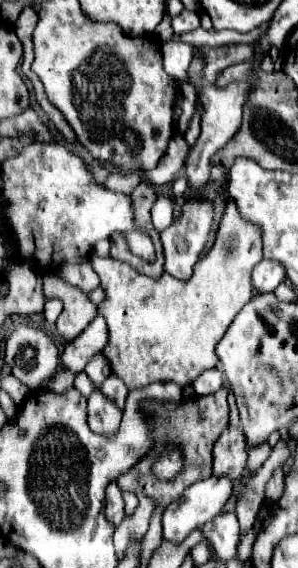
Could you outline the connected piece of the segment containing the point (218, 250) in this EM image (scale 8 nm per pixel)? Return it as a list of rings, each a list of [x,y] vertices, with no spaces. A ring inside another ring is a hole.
[[[229,198],[227,210],[221,218],[217,238],[213,248],[195,264],[193,276],[189,280],[173,280],[169,274],[161,274],[157,280],[135,272],[129,264],[123,264],[113,258],[91,256],[91,266],[97,272],[101,286],[107,292],[103,304],[97,306],[98,314],[107,320],[109,342],[105,344],[105,356],[111,364],[111,372],[117,374],[131,390],[141,388],[151,382],[177,382],[181,386],[191,384],[203,370],[219,366],[215,346],[221,340],[223,332],[229,328],[231,320],[239,310],[251,300],[251,270],[263,258],[261,254],[261,232],[255,224],[243,220],[235,210],[233,200]]]

